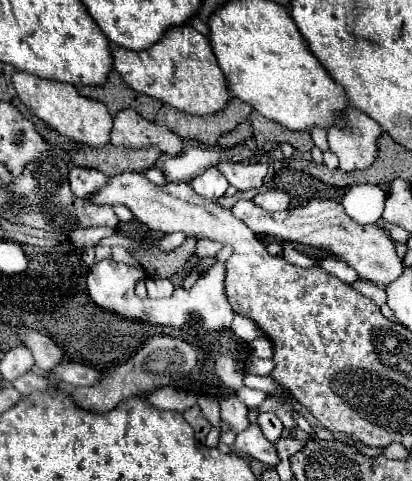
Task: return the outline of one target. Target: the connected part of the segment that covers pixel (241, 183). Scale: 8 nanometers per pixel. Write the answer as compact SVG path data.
M262 162L256 164L218 164L216 166L226 178L228 182L236 188L236 190L252 190L252 188L260 188L264 176L268 174L268 166Z

